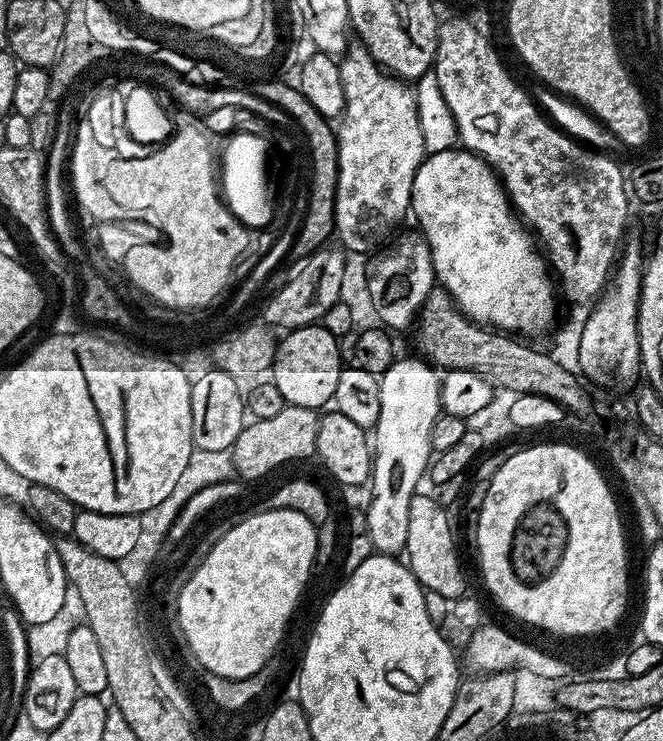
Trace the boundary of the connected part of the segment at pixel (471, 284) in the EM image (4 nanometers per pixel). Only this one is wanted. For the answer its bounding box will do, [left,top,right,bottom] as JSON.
[411,146,558,336]

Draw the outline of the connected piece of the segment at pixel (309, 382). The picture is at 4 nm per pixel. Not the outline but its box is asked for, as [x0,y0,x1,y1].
[271,323,342,409]

